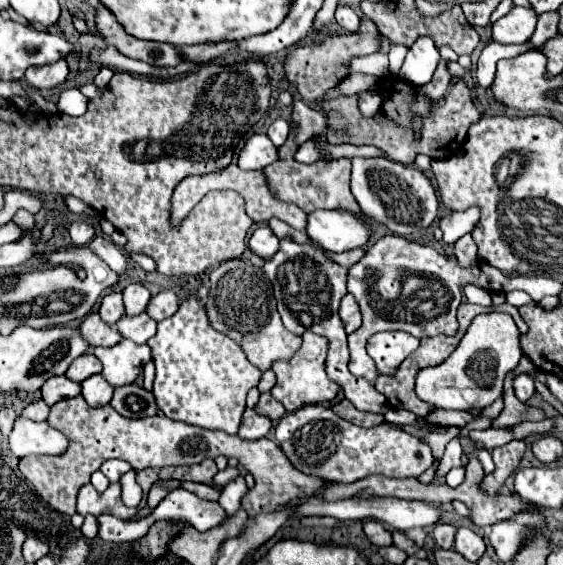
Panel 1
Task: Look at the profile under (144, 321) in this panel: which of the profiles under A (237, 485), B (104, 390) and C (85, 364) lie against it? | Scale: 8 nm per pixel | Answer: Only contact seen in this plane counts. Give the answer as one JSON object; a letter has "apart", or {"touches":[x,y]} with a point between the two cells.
{"A":"apart","B":"apart","C":"apart"}

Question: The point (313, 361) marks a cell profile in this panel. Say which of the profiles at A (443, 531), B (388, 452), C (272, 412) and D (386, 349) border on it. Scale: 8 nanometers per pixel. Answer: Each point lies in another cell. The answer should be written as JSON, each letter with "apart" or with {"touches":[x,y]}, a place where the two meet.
{"A":"apart","B":{"touches":[307,404]},"C":{"touches":[278,401]},"D":"apart"}

